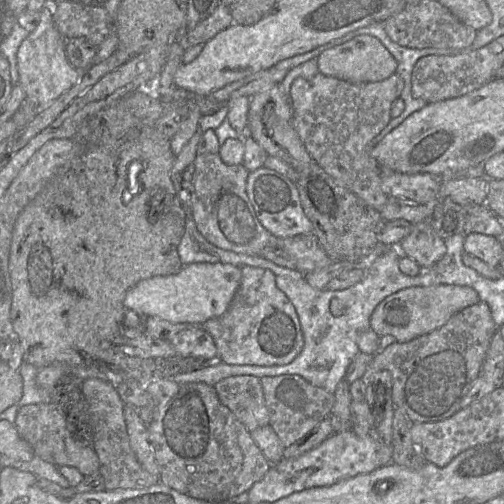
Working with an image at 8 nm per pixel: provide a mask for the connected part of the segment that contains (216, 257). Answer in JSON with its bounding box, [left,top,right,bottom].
[178,211,305,279]

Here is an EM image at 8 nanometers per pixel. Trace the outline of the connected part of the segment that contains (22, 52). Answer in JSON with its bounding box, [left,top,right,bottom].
[17,4,81,109]

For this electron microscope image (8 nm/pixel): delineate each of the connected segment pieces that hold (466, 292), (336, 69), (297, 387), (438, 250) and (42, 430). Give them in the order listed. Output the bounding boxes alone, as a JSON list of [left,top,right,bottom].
[[370,284,479,343],[318,35,397,83],[260,374,335,448],[398,219,447,268],[14,403,99,476]]

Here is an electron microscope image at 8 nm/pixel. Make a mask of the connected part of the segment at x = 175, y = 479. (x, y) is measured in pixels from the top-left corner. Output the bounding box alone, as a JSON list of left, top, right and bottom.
[147,382,271,501]

